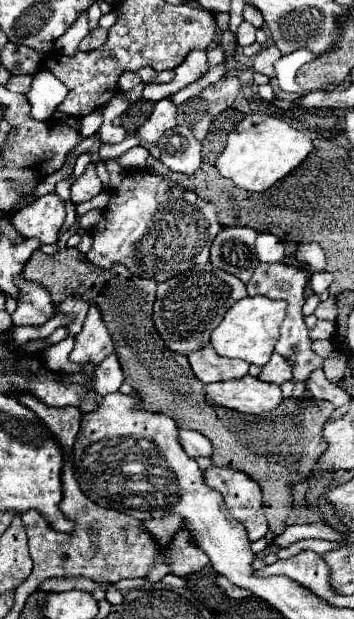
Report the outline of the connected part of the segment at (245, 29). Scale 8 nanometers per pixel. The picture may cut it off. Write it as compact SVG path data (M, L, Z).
M242 21L242 25L238 27L238 45L246 47L246 45L252 45L254 41L256 41L256 29L250 23Z

